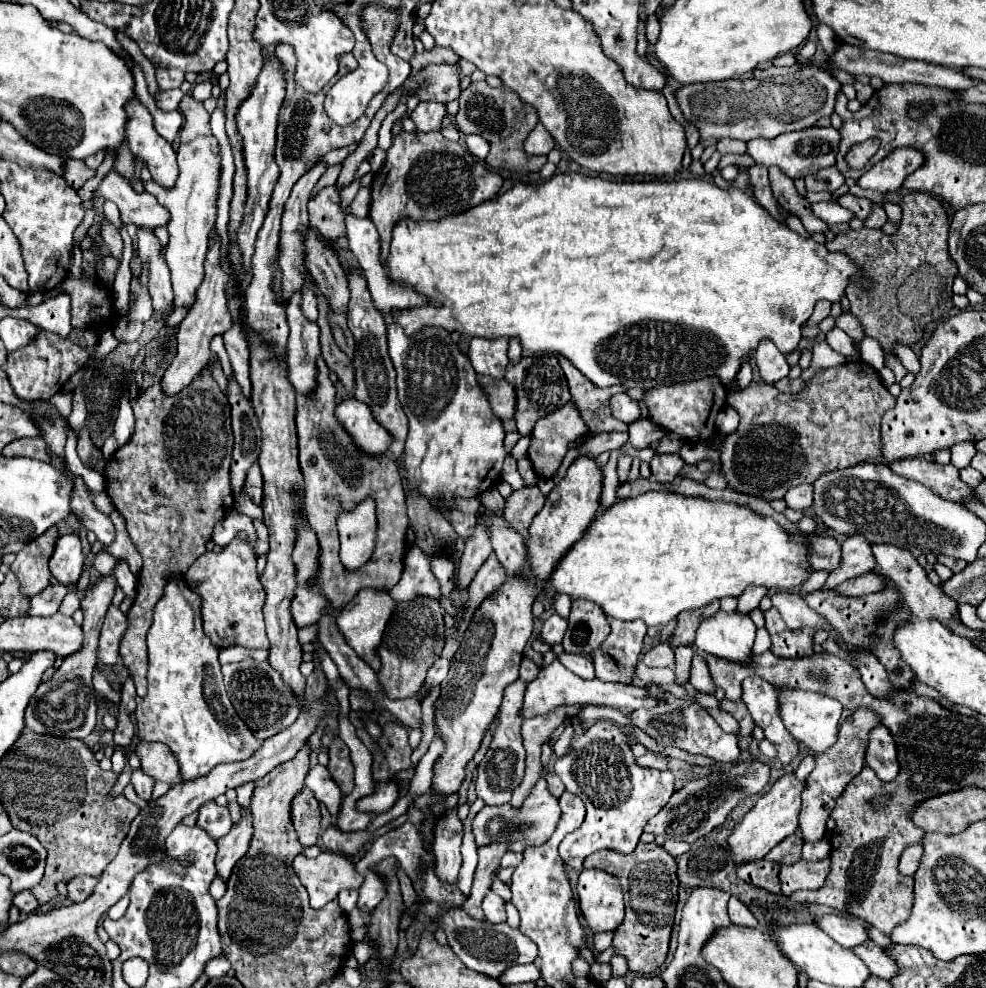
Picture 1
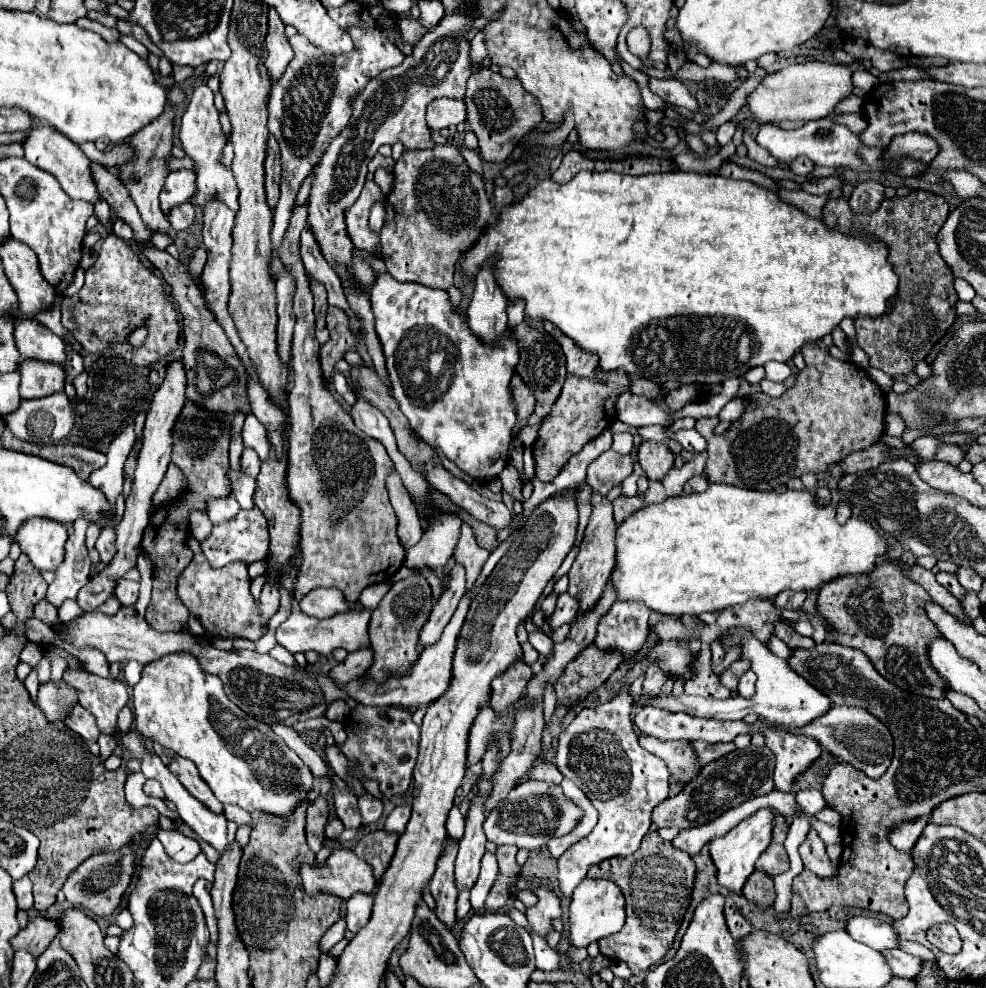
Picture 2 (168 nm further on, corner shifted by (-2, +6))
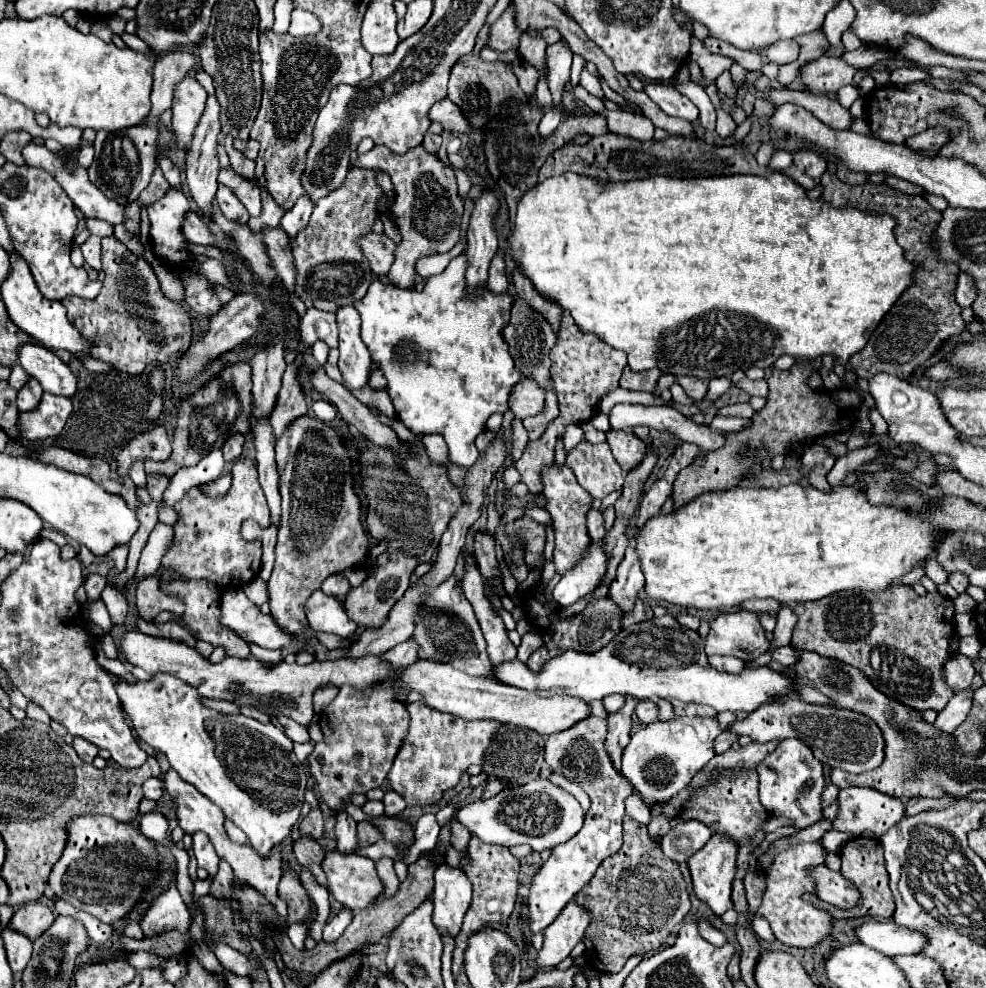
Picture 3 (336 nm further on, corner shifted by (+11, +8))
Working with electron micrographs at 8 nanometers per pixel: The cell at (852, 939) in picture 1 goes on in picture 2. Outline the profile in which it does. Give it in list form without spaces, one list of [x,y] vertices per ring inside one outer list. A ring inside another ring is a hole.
[[[855,916],[847,922],[847,934],[879,952],[899,948],[899,936],[889,922],[875,916]]]

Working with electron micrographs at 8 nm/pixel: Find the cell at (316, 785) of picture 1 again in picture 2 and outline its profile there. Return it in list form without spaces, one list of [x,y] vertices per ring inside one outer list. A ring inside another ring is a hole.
[[[333,786],[335,790],[335,810],[337,810],[337,816],[339,820],[345,824],[345,828],[361,828],[363,826],[363,820],[361,820],[361,814],[359,814],[359,806],[357,806],[357,796],[353,792],[341,792]]]

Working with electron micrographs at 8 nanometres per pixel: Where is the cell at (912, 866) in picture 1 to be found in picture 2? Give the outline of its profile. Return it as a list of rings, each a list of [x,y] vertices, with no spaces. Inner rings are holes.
[[[925,816],[909,820],[909,822],[903,822],[903,824],[897,824],[897,826],[891,828],[891,832],[887,834],[887,838],[889,838],[889,842],[895,848],[911,852],[911,848],[915,846],[915,840],[919,840],[919,836],[921,836],[925,824],[927,824]]]

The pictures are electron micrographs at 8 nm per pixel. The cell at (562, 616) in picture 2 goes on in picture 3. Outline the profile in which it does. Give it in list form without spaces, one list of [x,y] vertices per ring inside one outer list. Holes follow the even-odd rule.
[[[594,542],[588,554],[580,560],[580,564],[574,570],[566,572],[566,576],[562,576],[562,580],[556,584],[552,592],[554,602],[558,602],[560,608],[572,606],[578,598],[586,596],[598,586],[604,572],[606,572],[606,556],[602,552],[602,546]]]

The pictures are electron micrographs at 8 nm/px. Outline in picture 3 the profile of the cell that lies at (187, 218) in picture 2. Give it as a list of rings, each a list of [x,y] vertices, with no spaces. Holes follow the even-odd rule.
[[[192,210],[186,212],[184,224],[182,224],[182,234],[194,244],[214,244],[214,238],[212,238],[208,224]]]

